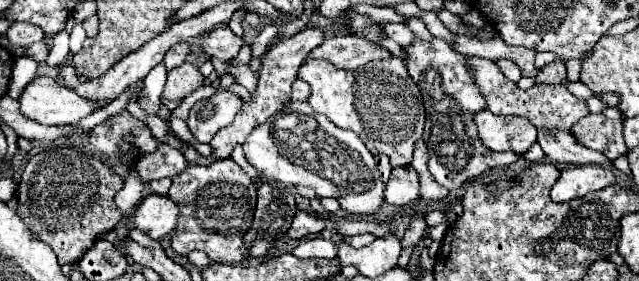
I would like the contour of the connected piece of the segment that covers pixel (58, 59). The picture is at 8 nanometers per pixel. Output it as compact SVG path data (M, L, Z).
M62 30L54 36L54 46L46 58L46 64L52 68L60 66L60 64L64 64L66 56L68 56L68 34L66 34L66 30Z

